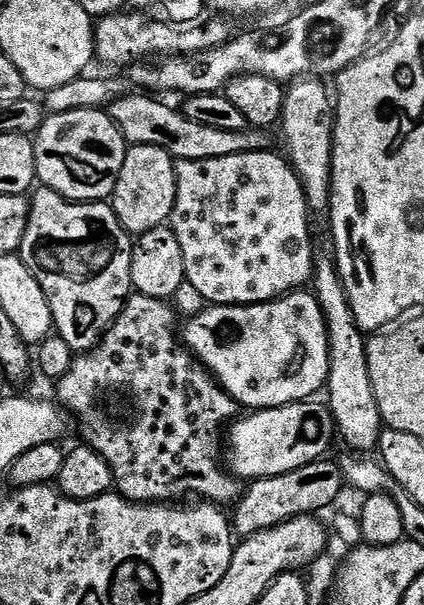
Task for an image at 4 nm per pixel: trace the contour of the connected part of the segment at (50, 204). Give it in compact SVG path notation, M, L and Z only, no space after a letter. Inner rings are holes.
M43 186L37 187L31 193L28 225L18 255L20 261L30 270L30 274L34 274L38 286L42 286L42 294L46 294L55 335L64 339L73 353L83 354L96 347L101 336L124 309L128 297L133 295L133 247L133 237L121 226L111 203L68 200L58 195L54 189Z

